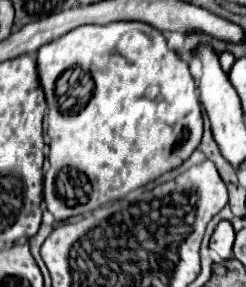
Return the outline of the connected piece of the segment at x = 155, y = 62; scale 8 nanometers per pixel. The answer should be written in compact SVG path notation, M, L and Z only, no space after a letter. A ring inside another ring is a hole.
M118 21L76 27L40 47L38 73L48 101L50 135L50 171L44 179L44 203L56 221L66 221L68 217L98 209L108 201L122 199L130 191L144 187L162 173L184 163L202 139L202 109L188 63L168 49L166 39L158 29L152 29L146 23ZM70 67L86 71L92 83L92 95L78 111L64 109L54 95L54 83Z

